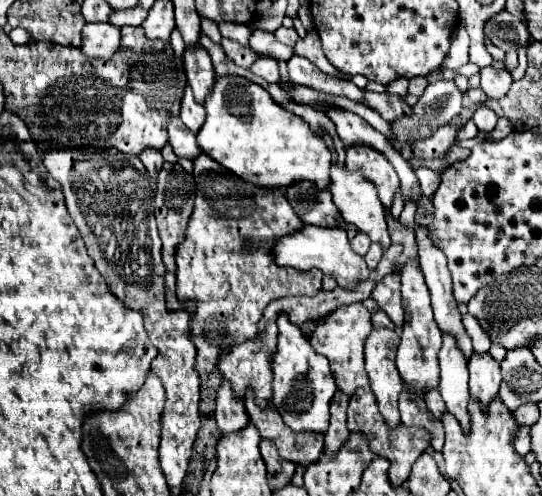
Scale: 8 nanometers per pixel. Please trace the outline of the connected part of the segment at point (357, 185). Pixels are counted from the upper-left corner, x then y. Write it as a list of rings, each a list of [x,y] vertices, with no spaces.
[[[321,131],[321,137],[325,139],[329,151],[333,153],[333,167],[331,167],[331,195],[333,195],[333,201],[337,205],[337,209],[341,211],[341,217],[345,219],[345,223],[351,223],[355,225],[359,231],[365,231],[371,241],[375,243],[381,243],[383,249],[387,249],[391,245],[391,239],[389,239],[389,233],[387,233],[387,223],[385,223],[385,211],[383,211],[383,205],[377,197],[377,191],[375,191],[375,185],[367,179],[363,179],[363,173],[361,171],[349,171],[349,169],[339,169],[337,167],[337,153],[335,153],[335,147],[333,147],[333,139],[327,131]]]

